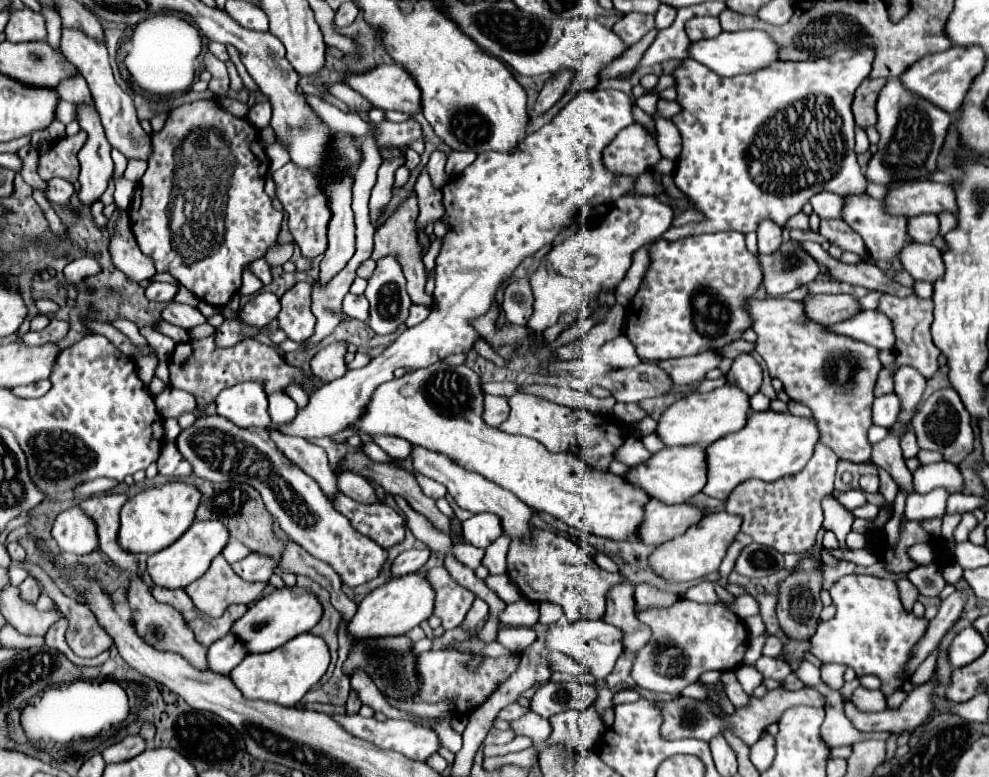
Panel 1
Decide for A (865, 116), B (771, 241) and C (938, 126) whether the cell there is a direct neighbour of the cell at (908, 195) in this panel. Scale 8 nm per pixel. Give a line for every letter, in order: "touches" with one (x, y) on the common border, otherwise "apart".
A: apart
B: apart
C: touches (911, 179)

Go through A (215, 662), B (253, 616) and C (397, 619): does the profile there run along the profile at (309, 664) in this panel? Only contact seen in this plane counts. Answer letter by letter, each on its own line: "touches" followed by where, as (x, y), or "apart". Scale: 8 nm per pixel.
A: touches (238, 663)
B: touches (280, 645)
C: apart

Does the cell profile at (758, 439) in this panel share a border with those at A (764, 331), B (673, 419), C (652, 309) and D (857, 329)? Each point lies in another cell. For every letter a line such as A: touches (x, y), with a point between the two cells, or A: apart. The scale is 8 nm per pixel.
A: touches (817, 427)
B: touches (731, 433)
C: apart
D: apart

